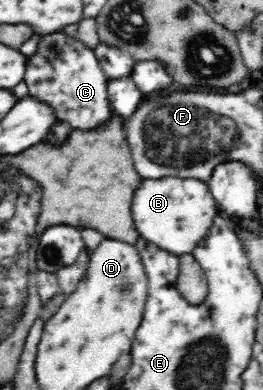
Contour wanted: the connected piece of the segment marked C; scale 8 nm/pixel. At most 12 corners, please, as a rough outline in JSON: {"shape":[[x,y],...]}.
{"shape":[[62,31],[27,58],[30,97],[73,129],[114,117],[94,50]]}

